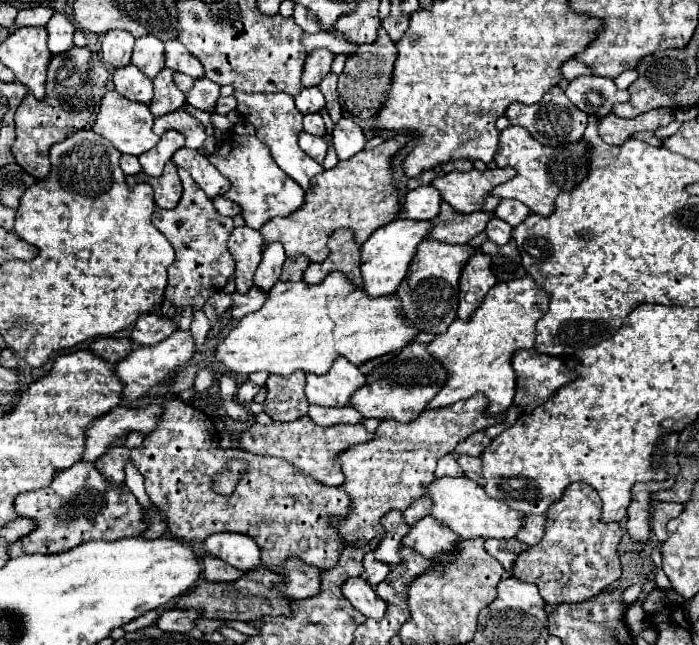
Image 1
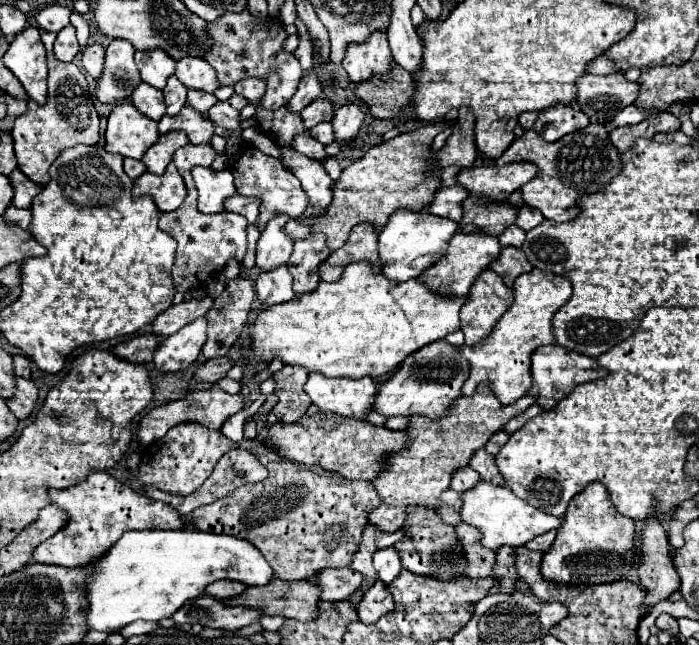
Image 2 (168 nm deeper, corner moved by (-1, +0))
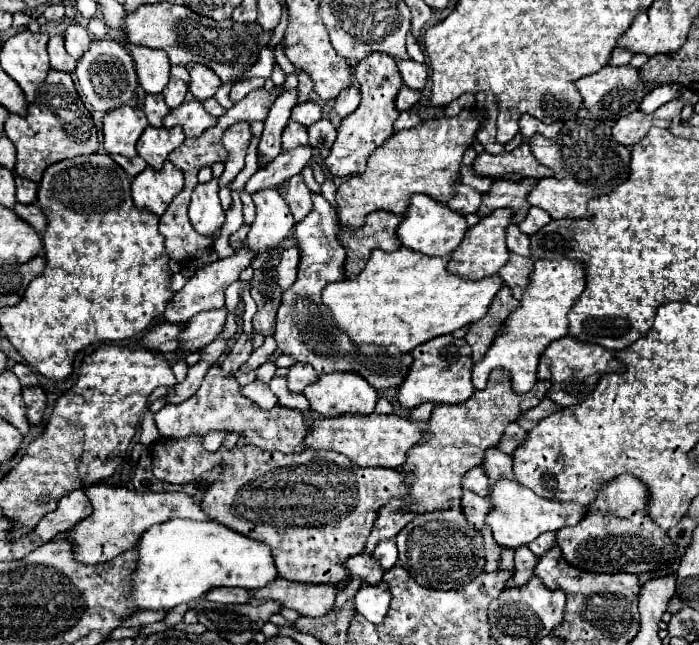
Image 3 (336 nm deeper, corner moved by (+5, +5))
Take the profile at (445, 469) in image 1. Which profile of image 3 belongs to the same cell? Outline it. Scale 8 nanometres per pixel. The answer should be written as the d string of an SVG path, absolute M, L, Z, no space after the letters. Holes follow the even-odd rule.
M474 467L470 469L464 479L462 479L462 487L480 495L480 497L488 497L488 489L490 489L490 483L488 483L488 477L484 473L484 469L480 467Z

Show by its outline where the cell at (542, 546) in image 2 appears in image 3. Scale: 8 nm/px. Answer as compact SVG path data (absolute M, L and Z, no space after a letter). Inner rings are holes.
M544 533L536 541L532 541L528 547L530 547L532 553L536 553L538 557L542 557L550 547L554 547L554 543L556 543L556 533Z

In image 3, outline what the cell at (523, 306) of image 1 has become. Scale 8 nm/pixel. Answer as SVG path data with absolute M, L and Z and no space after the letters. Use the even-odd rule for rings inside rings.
M538 259L534 267L536 269L530 277L528 289L524 291L520 307L510 313L502 333L494 339L486 357L480 363L476 363L472 369L472 383L476 389L486 387L488 375L494 367L504 367L512 373L512 389L516 393L528 393L538 381L536 367L544 349L552 341L568 335L568 311L584 291L586 265L582 261L572 261L572 259L560 259L560 261Z

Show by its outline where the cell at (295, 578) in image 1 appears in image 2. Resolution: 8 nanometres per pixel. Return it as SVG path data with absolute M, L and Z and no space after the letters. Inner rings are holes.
M326 568L318 572L318 578L314 578L318 586L322 586L322 600L344 600L354 594L354 590L362 582L362 574L350 570L350 568Z

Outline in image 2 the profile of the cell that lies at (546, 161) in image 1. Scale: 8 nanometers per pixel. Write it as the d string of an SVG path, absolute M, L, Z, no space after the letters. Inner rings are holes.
M598 122L588 124L584 130L566 134L556 142L544 142L534 130L524 130L524 134L516 138L496 160L498 166L508 162L532 162L538 166L538 178L532 178L528 184L524 184L520 188L520 196L524 204L538 208L544 218L554 222L576 218L580 212L576 198L602 190L602 186L608 184L620 170L618 150L614 150L604 124Z

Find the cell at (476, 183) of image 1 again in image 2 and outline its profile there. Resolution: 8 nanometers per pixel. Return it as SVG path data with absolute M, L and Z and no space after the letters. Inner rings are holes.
M514 162L506 166L482 166L462 168L456 176L456 184L466 186L472 198L486 198L490 202L506 200L514 190L522 188L530 178L538 174L538 168L530 162Z

